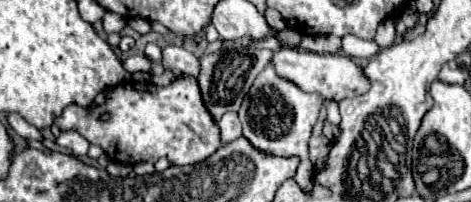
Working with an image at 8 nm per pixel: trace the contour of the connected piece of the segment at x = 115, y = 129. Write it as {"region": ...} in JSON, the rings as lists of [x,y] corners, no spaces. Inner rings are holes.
{"region":[[[194,76],[176,78],[168,86],[134,80],[122,82],[106,90],[106,98],[100,106],[66,106],[64,112],[54,118],[54,124],[62,132],[80,132],[90,144],[100,146],[110,160],[124,164],[156,162],[160,158],[168,158],[170,164],[176,166],[200,164],[222,146],[220,130],[202,104]],[[102,114],[108,114],[108,118],[102,120]]]}

